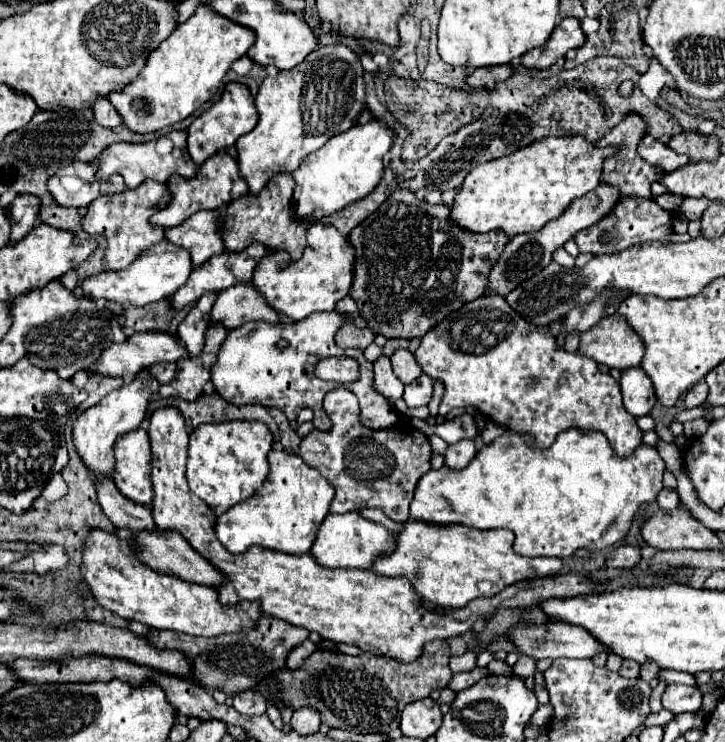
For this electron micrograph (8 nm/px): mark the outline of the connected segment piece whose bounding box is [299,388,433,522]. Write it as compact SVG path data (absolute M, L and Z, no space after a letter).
M335 388L325 396L323 408L333 420L333 430L321 432L314 429L301 442L301 458L319 470L337 490L331 512L343 514L363 508L379 508L393 522L405 522L409 518L409 504L413 500L415 486L423 474L431 470L431 446L423 432L411 422L397 422L389 430L369 430L359 422L357 398L345 390Z

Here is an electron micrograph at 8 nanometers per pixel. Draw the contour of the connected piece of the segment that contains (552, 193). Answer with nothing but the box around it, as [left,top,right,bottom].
[451,136,615,238]

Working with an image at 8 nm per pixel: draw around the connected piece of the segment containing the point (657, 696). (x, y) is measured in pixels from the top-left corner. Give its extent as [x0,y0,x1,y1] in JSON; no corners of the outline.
[651,680,667,712]

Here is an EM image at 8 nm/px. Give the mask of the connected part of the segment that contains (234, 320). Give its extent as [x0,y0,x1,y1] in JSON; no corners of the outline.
[211,284,279,330]

